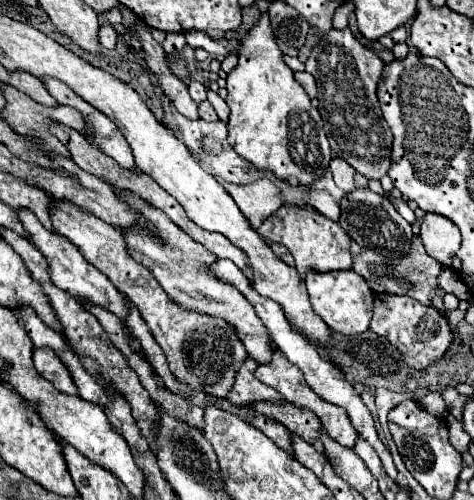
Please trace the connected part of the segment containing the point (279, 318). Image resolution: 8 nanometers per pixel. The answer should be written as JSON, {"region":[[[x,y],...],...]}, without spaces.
{"region":[[[218,258],[216,262],[212,262],[212,264],[208,266],[208,270],[210,270],[218,280],[222,280],[222,282],[226,282],[226,284],[232,284],[234,288],[238,288],[238,290],[244,294],[244,298],[254,306],[258,318],[260,318],[260,320],[264,322],[264,326],[268,328],[272,342],[282,350],[282,354],[284,354],[294,366],[298,366],[298,368],[304,372],[304,378],[306,378],[306,382],[308,382],[308,386],[310,386],[322,400],[326,400],[326,402],[330,402],[330,404],[336,404],[336,406],[342,406],[342,408],[348,412],[348,418],[350,418],[352,426],[354,426],[354,428],[358,430],[358,434],[362,434],[362,436],[368,440],[368,444],[378,452],[378,456],[380,456],[380,460],[382,460],[382,464],[384,464],[388,476],[396,480],[398,470],[396,470],[396,466],[394,466],[394,462],[392,462],[390,452],[386,450],[386,446],[380,442],[380,438],[378,438],[378,434],[376,434],[372,414],[370,414],[370,410],[364,406],[362,398],[354,392],[352,384],[346,380],[346,376],[342,374],[342,370],[340,370],[338,366],[334,366],[326,356],[322,356],[310,342],[306,342],[306,338],[304,338],[302,334],[298,334],[298,332],[288,324],[288,320],[284,320],[286,316],[284,316],[284,310],[282,310],[282,306],[280,306],[278,302],[274,302],[274,300],[270,300],[270,298],[262,298],[258,292],[254,292],[252,286],[250,286],[250,282],[248,282],[248,278],[244,276],[244,272],[242,272],[234,262]]]}

